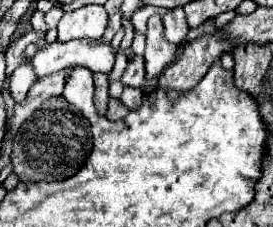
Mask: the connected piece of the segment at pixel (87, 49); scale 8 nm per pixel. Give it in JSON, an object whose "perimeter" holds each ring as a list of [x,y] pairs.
{"perimeter":[[[68,41],[68,43],[48,43],[44,49],[38,49],[30,59],[34,73],[38,77],[62,71],[70,65],[86,65],[88,69],[110,73],[114,65],[114,49],[100,41]]]}

